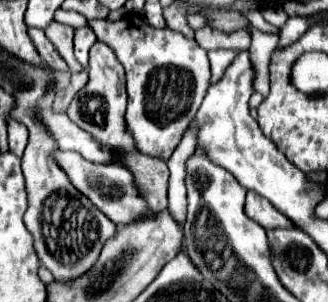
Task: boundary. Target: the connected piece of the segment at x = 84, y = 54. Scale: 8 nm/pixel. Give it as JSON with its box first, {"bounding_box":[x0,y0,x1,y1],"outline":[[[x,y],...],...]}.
{"bounding_box":[75,26,95,66],"outline":[[[83,26],[75,32],[75,58],[81,66],[87,66],[89,60],[89,48],[95,44],[95,34],[89,26]]]}

